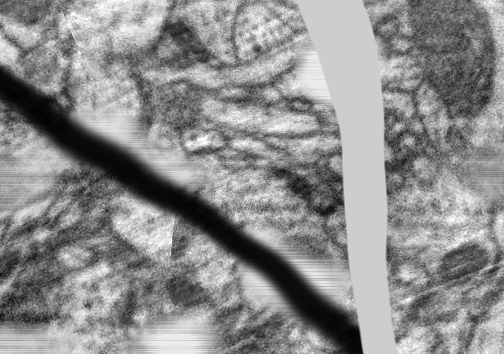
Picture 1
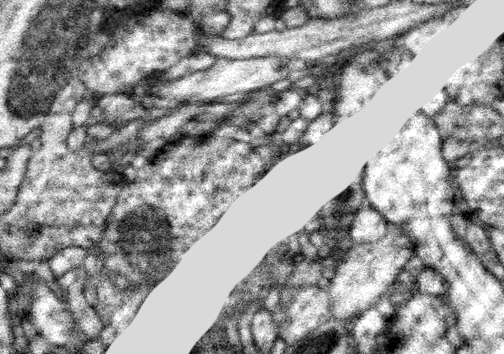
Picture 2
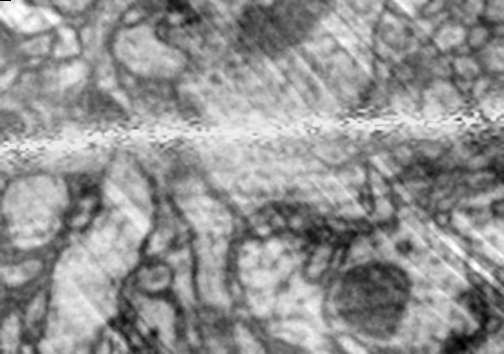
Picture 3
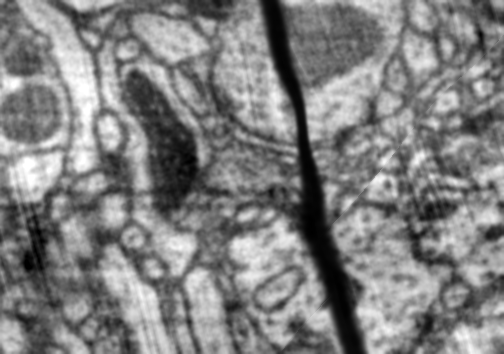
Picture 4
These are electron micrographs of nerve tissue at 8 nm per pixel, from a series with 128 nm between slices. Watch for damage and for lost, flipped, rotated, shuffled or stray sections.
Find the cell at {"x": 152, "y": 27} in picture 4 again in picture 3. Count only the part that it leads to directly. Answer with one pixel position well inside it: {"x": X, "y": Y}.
{"x": 140, "y": 50}

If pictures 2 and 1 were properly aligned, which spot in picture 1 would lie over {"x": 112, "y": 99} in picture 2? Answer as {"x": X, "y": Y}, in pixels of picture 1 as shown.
{"x": 390, "y": 107}

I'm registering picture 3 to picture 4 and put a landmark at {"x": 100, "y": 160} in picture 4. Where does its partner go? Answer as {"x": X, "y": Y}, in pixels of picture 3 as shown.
{"x": 104, "y": 172}

